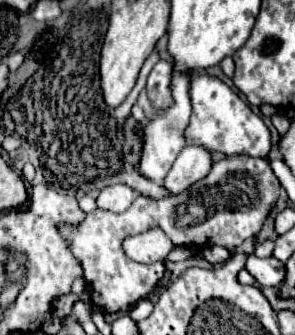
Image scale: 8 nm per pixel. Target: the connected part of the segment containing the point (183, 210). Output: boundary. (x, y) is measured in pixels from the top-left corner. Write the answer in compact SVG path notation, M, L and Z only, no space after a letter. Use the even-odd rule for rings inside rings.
M235 155L213 163L211 173L199 183L191 185L185 191L185 197L153 199L137 195L131 209L127 209L125 213L117 215L103 209L95 209L93 213L87 213L87 217L77 225L69 225L63 221L57 223L57 231L69 243L73 257L83 269L85 289L93 307L103 315L127 313L135 307L137 301L145 299L159 285L166 267L163 262L144 265L129 261L129 257L125 257L125 251L121 249L121 241L125 237L143 233L149 227L157 225L165 233L193 237L197 235L201 247L221 245L233 249L245 239L259 233L271 205L277 201L277 195L279 181L265 159ZM217 197L225 197L225 203L219 205Z

